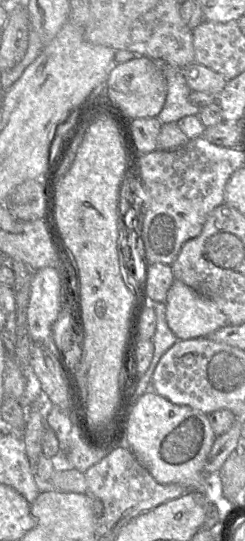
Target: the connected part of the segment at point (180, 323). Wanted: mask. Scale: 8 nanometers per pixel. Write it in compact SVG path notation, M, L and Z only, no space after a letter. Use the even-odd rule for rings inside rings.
M174 280L165 302L166 321L179 340L207 337L228 325L228 320L215 302Z

